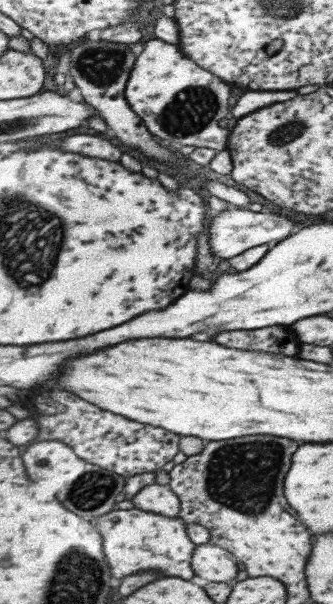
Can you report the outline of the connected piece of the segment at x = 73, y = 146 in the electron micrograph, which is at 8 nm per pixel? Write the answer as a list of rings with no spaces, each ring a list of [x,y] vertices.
[[[74,134],[59,143],[58,148],[62,151],[82,154],[84,156],[118,161],[121,155],[121,147],[110,143],[108,138],[89,134]]]

